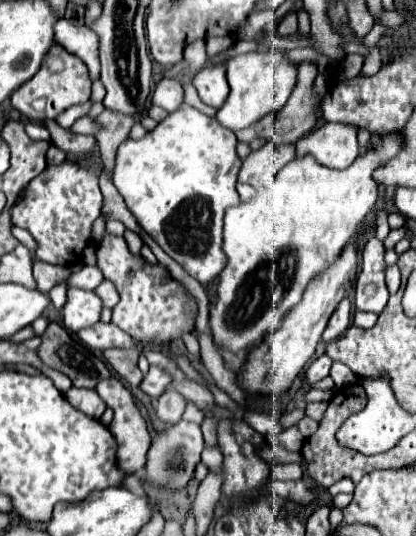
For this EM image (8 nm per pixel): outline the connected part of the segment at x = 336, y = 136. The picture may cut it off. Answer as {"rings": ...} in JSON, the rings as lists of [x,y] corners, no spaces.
{"rings":[[[325,123],[297,141],[297,155],[311,155],[329,169],[347,169],[359,155],[357,131],[351,125]]]}

